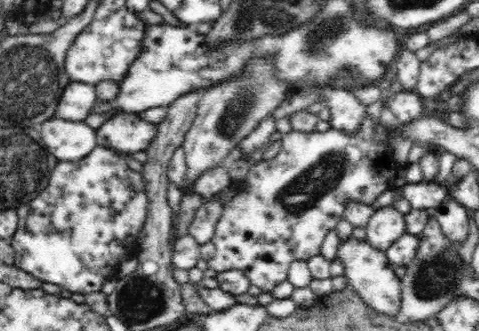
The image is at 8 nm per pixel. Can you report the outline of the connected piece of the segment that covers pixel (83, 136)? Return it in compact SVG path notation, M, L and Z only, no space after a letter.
M54 117L45 121L39 129L39 139L59 161L83 159L98 145L96 130L84 122Z

